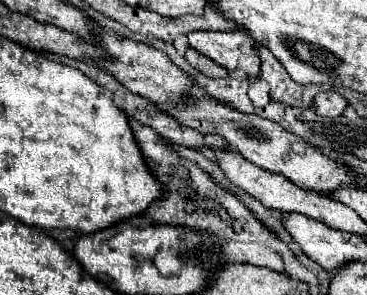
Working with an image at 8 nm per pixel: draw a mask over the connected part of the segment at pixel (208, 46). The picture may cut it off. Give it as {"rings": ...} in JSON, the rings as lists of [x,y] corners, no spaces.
{"rings":[[[193,31],[189,33],[189,45],[227,71],[241,69],[247,77],[259,77],[257,43],[245,31]]]}

